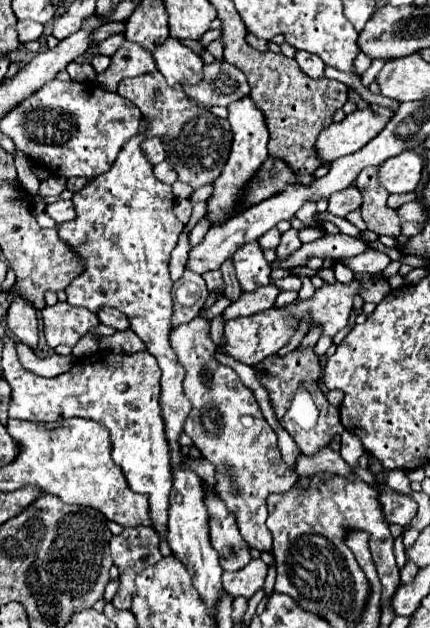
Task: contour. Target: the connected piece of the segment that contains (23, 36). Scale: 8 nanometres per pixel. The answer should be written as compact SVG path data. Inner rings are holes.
M19 20L17 22L17 32L19 32L19 40L21 42L39 40L39 36L43 34L43 26L33 22L33 20Z

